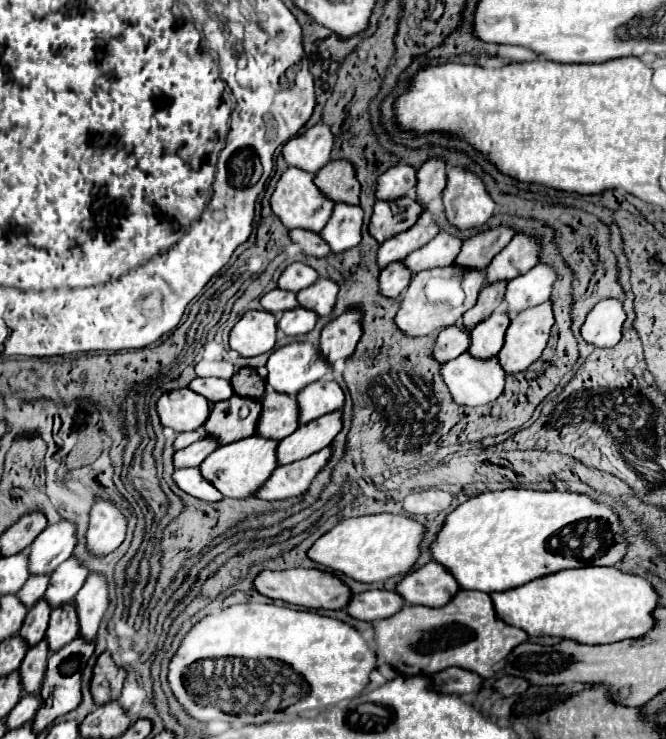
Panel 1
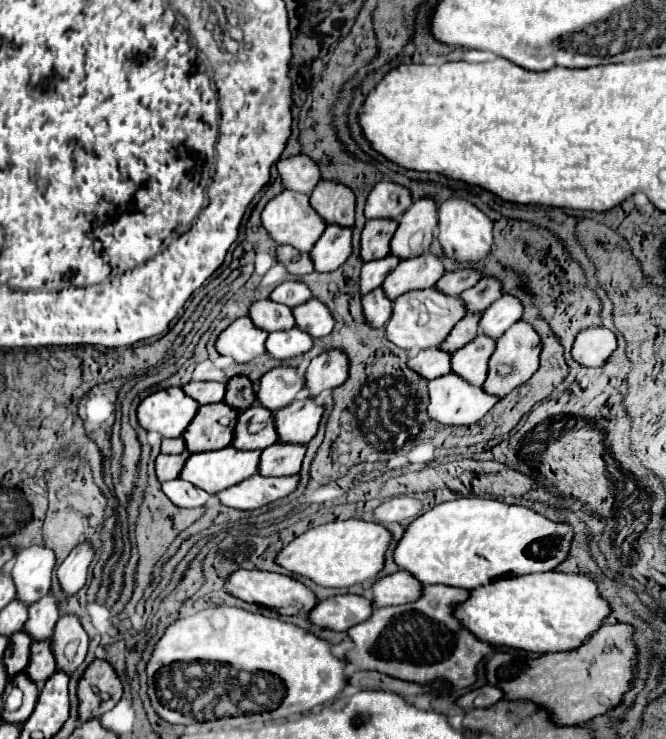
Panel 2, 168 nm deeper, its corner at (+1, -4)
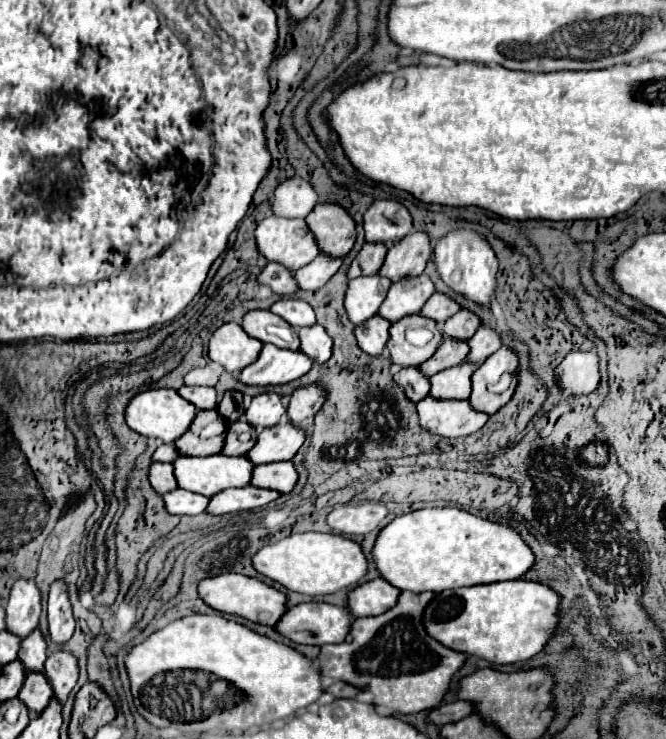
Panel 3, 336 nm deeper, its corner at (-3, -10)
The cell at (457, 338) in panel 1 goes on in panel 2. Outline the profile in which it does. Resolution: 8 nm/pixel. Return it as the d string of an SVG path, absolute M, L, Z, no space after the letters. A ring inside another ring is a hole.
M423 349L409 359L409 367L425 379L435 379L451 371L451 353L443 349Z

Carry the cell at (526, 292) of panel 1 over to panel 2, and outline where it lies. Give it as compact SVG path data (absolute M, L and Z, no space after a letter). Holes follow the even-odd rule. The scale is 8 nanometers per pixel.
M501 295L481 317L479 327L485 335L499 339L515 321L519 321L523 315L523 303L515 295Z

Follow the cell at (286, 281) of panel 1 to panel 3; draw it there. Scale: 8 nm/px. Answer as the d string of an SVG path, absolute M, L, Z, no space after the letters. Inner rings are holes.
M281 299L281 301L273 303L273 307L269 311L279 315L287 323L291 323L293 327L311 327L311 325L315 325L315 313L313 313L311 305L305 303L305 301Z

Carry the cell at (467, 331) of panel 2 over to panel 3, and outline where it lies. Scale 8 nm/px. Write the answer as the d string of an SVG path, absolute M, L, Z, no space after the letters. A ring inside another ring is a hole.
M445 337L441 347L437 347L435 355L431 359L427 359L419 369L425 377L431 377L443 369L449 369L449 367L463 363L467 353L469 353L469 347L465 341L455 341L455 339Z

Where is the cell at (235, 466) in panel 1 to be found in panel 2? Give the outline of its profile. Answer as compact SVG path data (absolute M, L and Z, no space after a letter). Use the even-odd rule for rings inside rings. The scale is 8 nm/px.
M233 445L219 451L193 453L179 477L217 495L219 491L255 475L259 471L259 455L261 451L239 451Z

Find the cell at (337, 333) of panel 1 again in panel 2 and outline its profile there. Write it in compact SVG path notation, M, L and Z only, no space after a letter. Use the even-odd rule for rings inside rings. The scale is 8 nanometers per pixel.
M329 349L309 363L305 371L305 387L311 395L319 395L325 389L335 389L347 379L347 367L349 361L343 349Z

